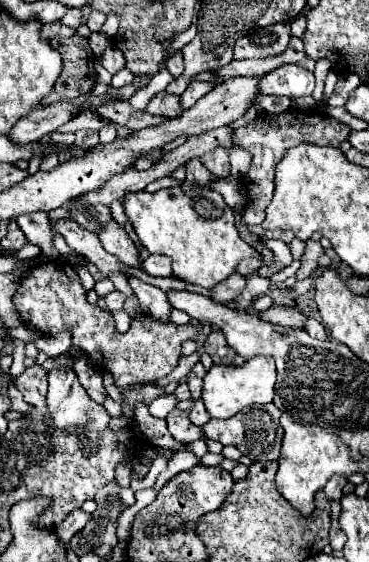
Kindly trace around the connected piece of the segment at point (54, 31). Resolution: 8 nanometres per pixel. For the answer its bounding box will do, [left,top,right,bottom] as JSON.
[43,21,75,39]

